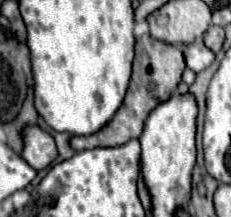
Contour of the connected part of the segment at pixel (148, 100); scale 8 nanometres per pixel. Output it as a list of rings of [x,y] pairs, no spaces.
[[[149,34],[139,36],[137,44],[135,44],[133,76],[131,76],[131,84],[129,84],[129,90],[127,90],[127,96],[125,96],[121,108],[99,132],[93,132],[89,136],[71,136],[71,140],[69,140],[71,148],[75,152],[79,152],[79,150],[87,150],[87,148],[97,148],[97,146],[121,146],[121,144],[129,142],[131,138],[139,138],[149,112],[159,102],[167,100],[173,94],[173,90],[177,88],[183,68],[185,68],[185,60],[183,60],[183,54],[179,48],[175,48],[167,42],[161,42],[161,40],[153,40]]]

